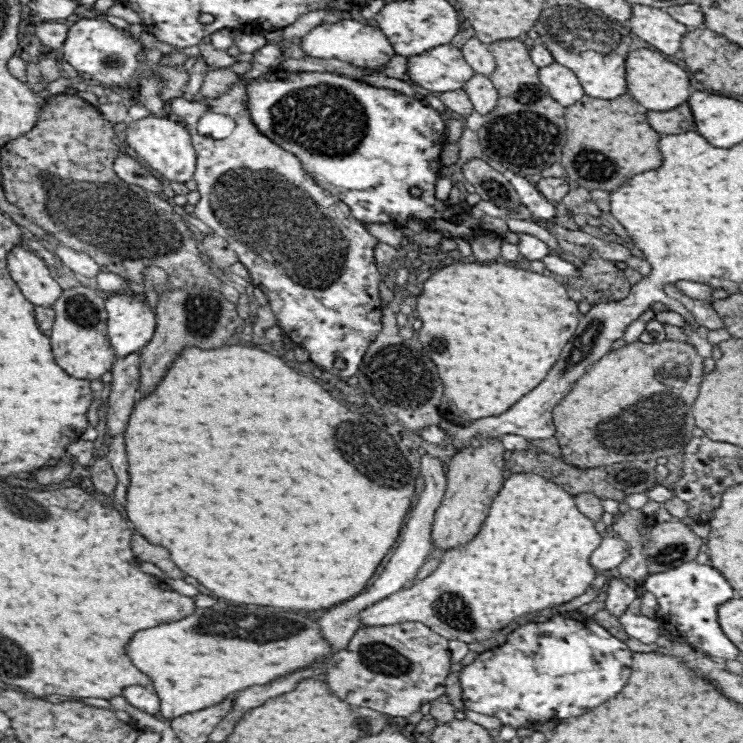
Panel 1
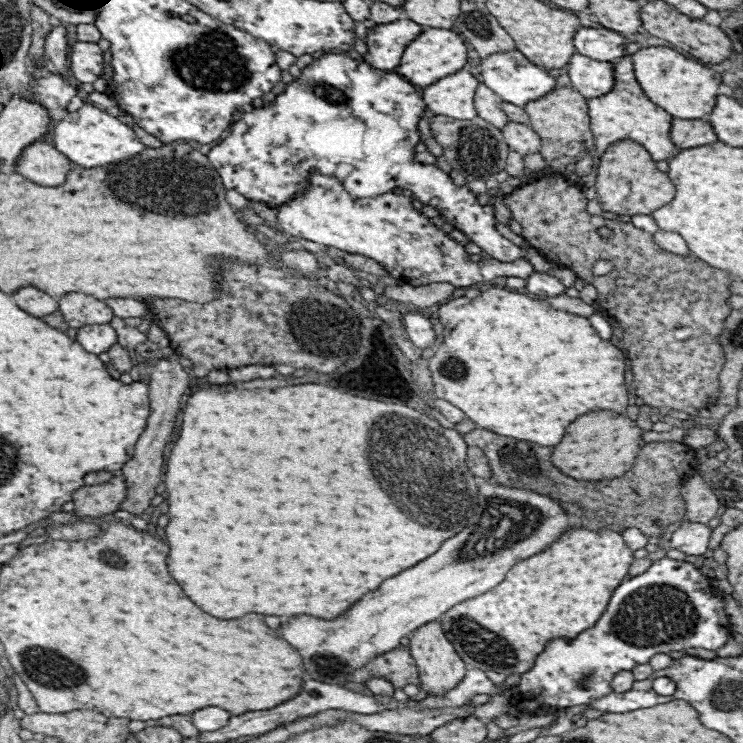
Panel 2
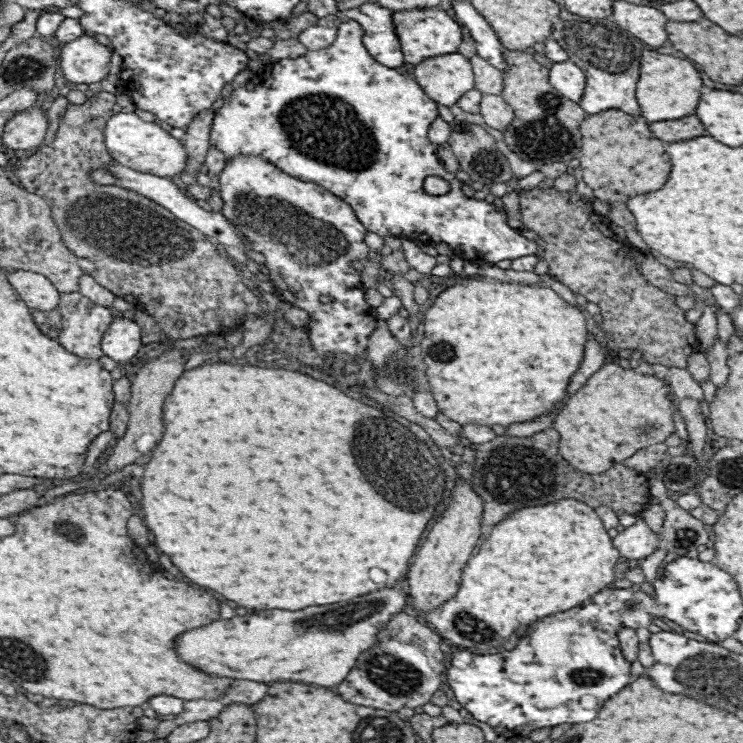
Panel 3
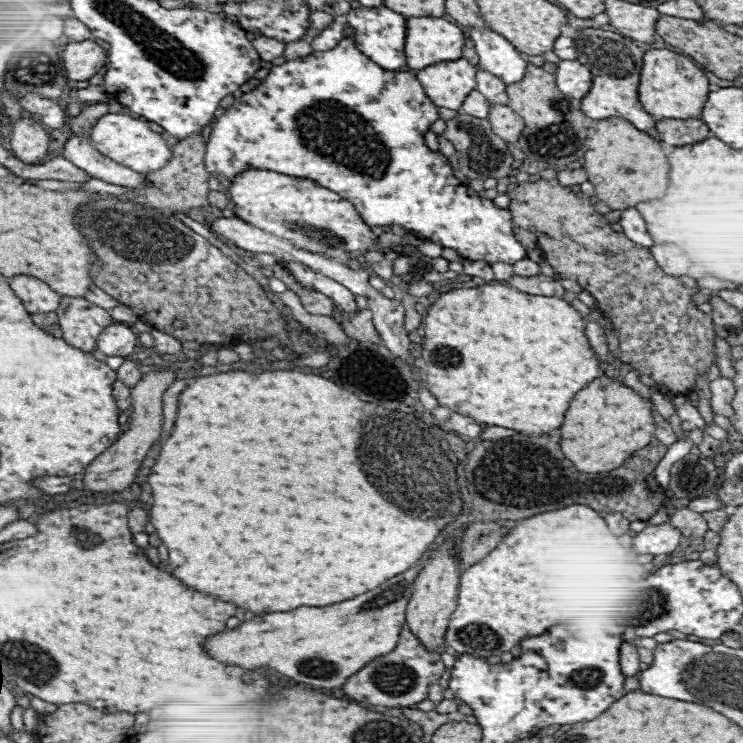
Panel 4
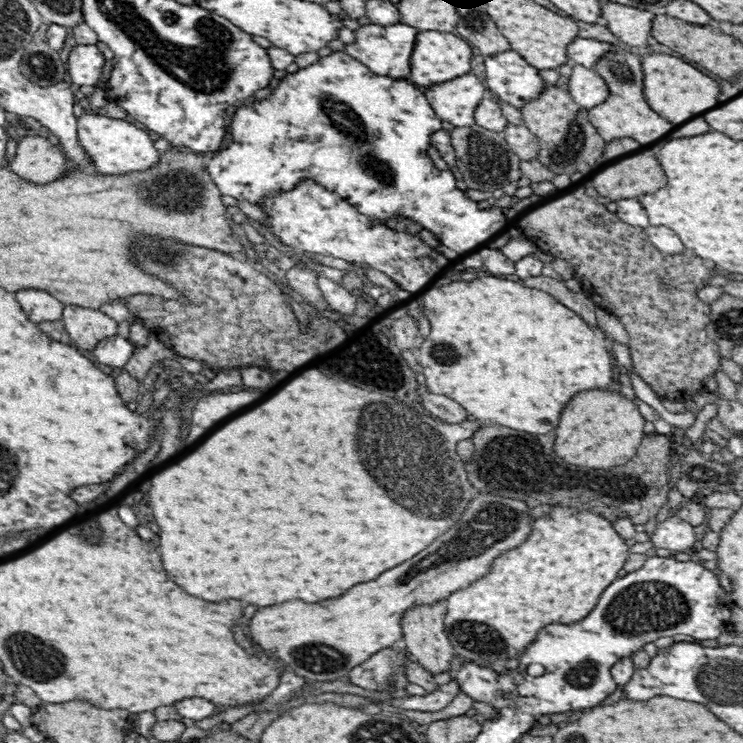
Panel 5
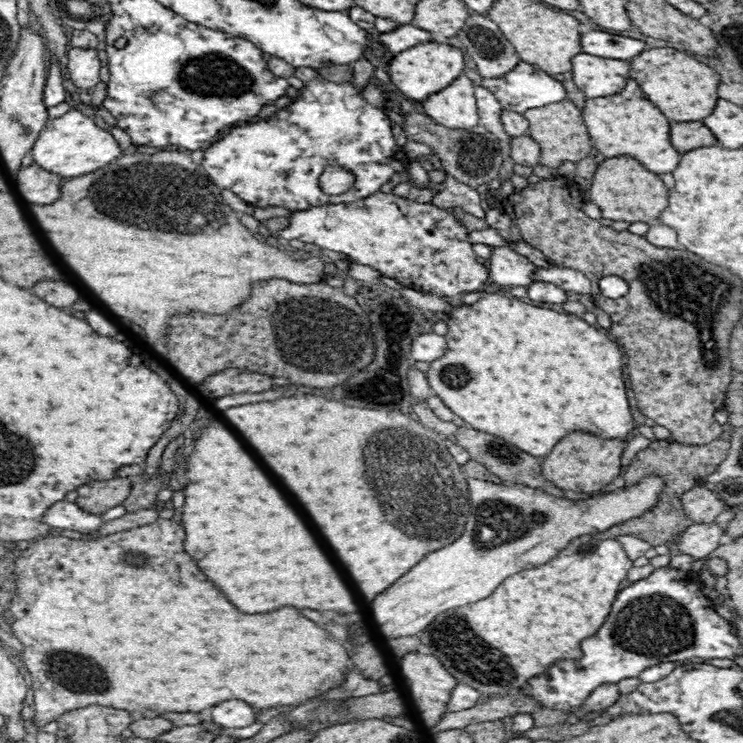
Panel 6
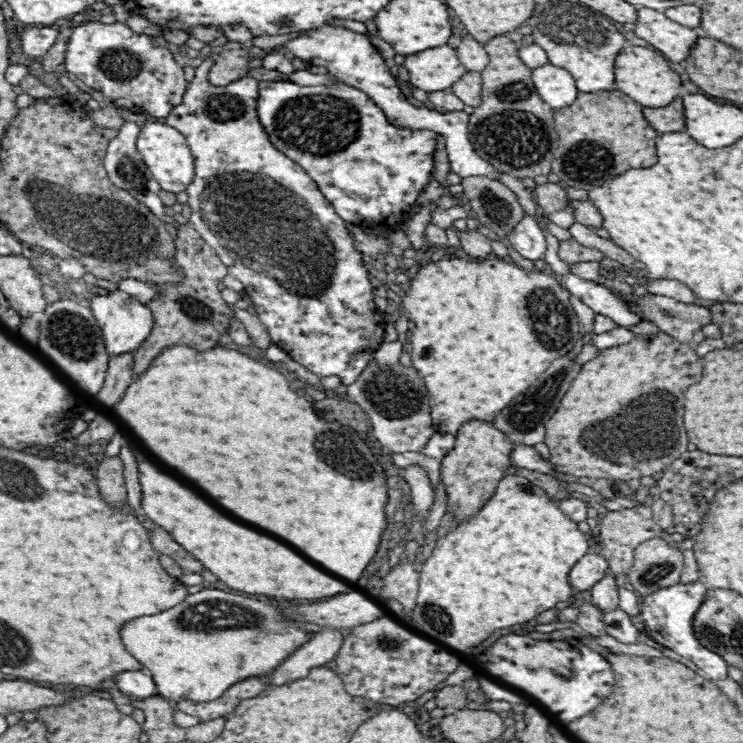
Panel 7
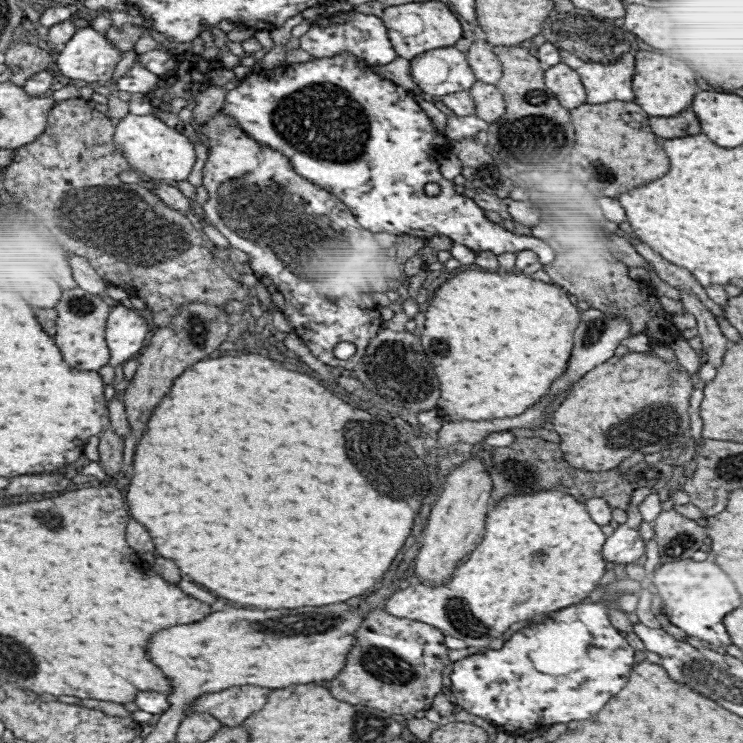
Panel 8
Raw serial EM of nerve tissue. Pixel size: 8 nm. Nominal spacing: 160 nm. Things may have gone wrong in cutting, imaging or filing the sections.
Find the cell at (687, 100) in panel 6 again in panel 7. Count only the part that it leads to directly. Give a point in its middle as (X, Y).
(639, 72)

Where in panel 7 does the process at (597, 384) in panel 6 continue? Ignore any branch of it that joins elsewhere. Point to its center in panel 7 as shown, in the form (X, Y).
(483, 331)

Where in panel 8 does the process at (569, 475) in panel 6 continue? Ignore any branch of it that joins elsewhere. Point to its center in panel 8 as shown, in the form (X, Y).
(634, 404)

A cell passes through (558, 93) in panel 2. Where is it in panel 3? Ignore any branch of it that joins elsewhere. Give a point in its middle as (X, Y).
(545, 130)

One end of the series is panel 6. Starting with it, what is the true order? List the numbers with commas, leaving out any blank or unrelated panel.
6, 2, 5, 4, 3, 8, 1, 7

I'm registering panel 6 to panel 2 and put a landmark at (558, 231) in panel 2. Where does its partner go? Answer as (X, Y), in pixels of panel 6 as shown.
(553, 234)

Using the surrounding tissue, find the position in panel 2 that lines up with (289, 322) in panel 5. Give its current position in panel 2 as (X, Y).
(281, 310)

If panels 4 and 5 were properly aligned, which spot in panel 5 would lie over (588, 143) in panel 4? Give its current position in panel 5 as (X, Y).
(595, 155)

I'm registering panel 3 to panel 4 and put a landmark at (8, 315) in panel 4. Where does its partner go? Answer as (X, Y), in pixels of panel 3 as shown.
(8, 315)

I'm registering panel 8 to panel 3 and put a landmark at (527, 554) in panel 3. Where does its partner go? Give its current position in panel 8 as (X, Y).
(527, 554)

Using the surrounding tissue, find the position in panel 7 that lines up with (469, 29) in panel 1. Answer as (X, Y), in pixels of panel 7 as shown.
(466, 32)

